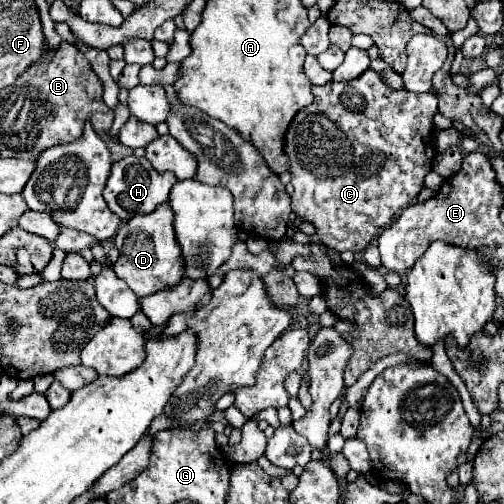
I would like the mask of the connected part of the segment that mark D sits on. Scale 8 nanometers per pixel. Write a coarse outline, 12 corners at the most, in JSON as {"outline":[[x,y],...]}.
{"outline":[[168,203],[122,223],[114,271],[138,297],[182,279]]}

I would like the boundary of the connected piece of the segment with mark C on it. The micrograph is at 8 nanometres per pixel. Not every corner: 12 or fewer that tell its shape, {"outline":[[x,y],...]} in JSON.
{"outline":[[366,69],[284,135],[292,211],[364,251],[432,171],[438,95]]}

